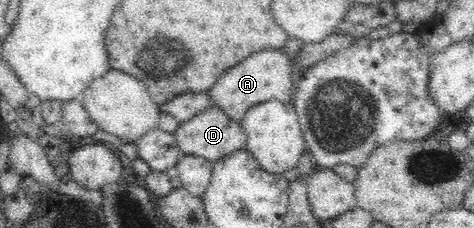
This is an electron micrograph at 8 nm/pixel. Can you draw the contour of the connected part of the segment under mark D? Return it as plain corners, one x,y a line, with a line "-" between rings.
214,104
189,118
186,122
180,123
172,133
183,155
201,156
213,163
234,151
245,148
245,134
240,123
232,120
219,109
218,105

